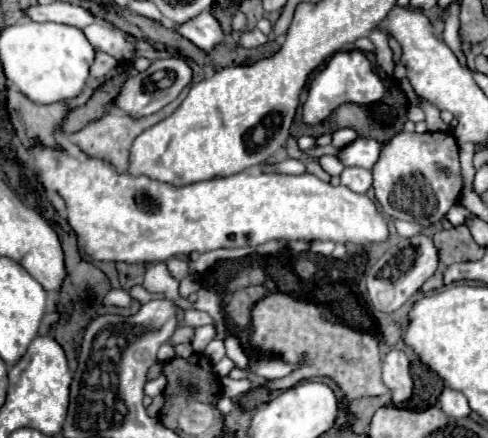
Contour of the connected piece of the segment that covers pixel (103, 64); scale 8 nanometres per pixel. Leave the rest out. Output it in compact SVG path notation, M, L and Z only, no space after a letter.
M98 51L98 53L96 53L96 61L94 61L94 65L92 65L90 73L92 73L92 77L100 79L100 77L108 75L116 65L118 65L118 61L116 61L114 57L110 57L110 55L106 55L106 53L100 53L100 51Z

